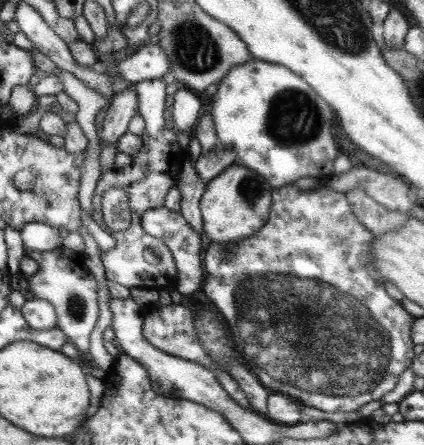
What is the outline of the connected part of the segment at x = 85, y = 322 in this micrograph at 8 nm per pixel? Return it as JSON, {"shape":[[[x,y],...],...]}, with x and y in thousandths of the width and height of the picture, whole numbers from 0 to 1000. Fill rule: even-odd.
{"shape":[[[144,553],[101,566],[68,562],[61,573],[80,582],[87,596],[85,611],[61,625],[71,658],[85,672],[99,672],[123,685],[134,712],[134,737],[193,800],[203,800],[210,748],[229,724],[233,701],[224,622],[200,602],[191,571]]]}

